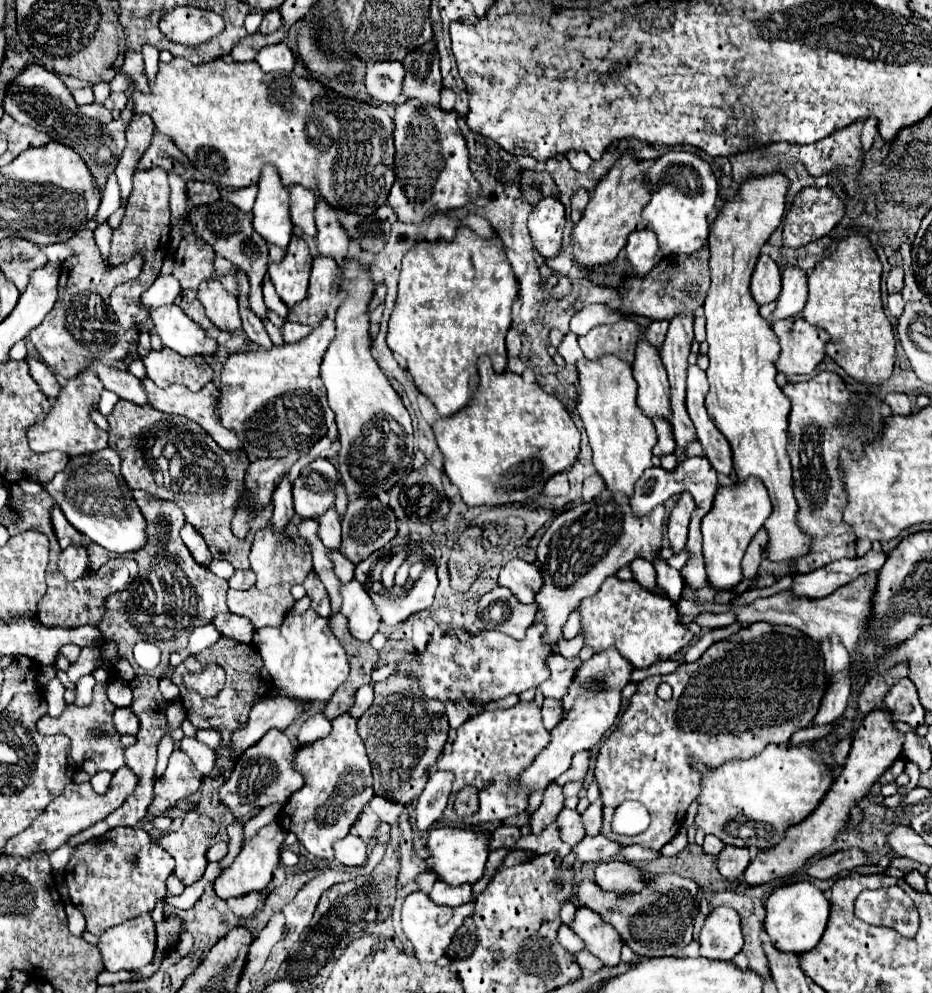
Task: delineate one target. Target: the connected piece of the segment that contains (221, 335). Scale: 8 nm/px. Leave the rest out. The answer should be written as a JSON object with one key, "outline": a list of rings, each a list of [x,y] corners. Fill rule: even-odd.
{"outline":[[[215,330],[213,334],[215,334],[213,338],[219,342],[219,346],[223,346],[229,354],[239,352],[241,346],[247,342],[247,336],[245,336],[241,330],[239,330],[237,334],[233,334],[233,336],[231,336],[231,334],[225,334],[225,332],[221,332],[221,330]]]}

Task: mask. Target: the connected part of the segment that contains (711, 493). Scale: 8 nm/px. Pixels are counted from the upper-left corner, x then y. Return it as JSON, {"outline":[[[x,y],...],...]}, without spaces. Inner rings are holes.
{"outline":[[[687,458],[683,464],[679,464],[673,472],[665,472],[663,468],[649,468],[645,470],[645,474],[639,478],[637,482],[637,488],[635,488],[635,494],[631,498],[631,510],[637,518],[641,516],[647,516],[655,506],[662,505],[671,496],[681,494],[682,492],[689,492],[693,498],[695,498],[696,511],[693,512],[690,524],[687,540],[687,552],[689,552],[689,560],[687,564],[691,562],[695,568],[681,568],[681,576],[685,580],[687,586],[693,588],[693,592],[701,590],[705,584],[707,584],[707,574],[705,574],[705,568],[703,566],[703,552],[701,552],[701,521],[703,516],[711,510],[711,502],[715,498],[715,492],[717,492],[719,484],[717,484],[717,472],[713,470],[713,466],[709,464],[709,460],[705,458]]]}

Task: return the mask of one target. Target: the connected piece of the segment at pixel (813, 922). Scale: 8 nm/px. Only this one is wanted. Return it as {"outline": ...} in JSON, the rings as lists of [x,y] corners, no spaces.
{"outline":[[[797,882],[797,884],[777,888],[769,896],[765,910],[767,910],[765,932],[769,934],[773,946],[779,948],[781,952],[803,954],[803,952],[813,950],[823,936],[823,930],[829,918],[829,900],[811,882]]]}

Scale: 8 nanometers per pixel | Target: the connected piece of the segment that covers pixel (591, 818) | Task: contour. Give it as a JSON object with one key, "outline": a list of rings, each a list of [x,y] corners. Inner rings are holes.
{"outline":[[[595,800],[595,802],[581,814],[585,832],[587,832],[589,836],[597,836],[599,830],[601,830],[601,808],[603,808],[603,802],[601,802],[601,800]]]}

